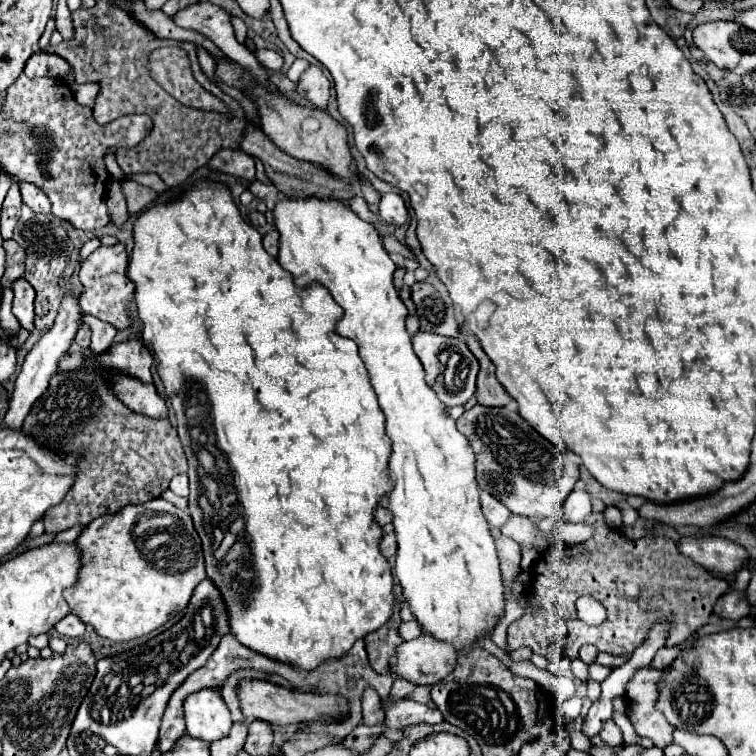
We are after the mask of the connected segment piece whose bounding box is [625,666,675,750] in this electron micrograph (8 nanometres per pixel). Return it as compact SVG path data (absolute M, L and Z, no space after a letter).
M651 666L637 670L625 688L625 700L631 710L629 720L635 732L641 738L653 740L653 744L663 750L665 746L673 744L675 728L655 708L659 700L659 680L661 670L655 670Z

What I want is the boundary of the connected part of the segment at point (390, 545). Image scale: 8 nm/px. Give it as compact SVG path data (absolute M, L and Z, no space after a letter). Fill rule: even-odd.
M385 534L383 540L381 540L381 554L385 558L391 558L391 556L395 556L395 552L397 552L397 538L395 538L395 534Z

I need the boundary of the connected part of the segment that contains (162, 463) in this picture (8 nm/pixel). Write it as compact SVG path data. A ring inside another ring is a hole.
M135 336L121 344L115 344L109 352L101 356L93 356L87 362L87 366L77 372L67 372L67 374L57 372L51 378L49 388L35 400L21 430L33 436L39 444L53 448L57 452L77 452L83 448L83 458L79 460L79 472L77 472L73 488L67 492L61 504L53 506L43 516L45 532L63 532L75 524L89 524L99 516L115 514L123 506L143 504L147 500L159 498L169 488L169 480L175 474L187 472L187 458L179 442L177 430L167 420L153 420L149 416L141 416L129 410L123 402L119 402L113 396L113 392L109 390L109 380L105 378L107 372L119 370L119 372L127 372L139 378L141 382L151 382L151 366L153 366L153 354L143 344L143 340Z

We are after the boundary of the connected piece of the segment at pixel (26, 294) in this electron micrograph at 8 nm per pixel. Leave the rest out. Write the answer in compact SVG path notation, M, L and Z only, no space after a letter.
M19 278L17 282L13 282L13 294L15 294L15 298L13 298L13 308L11 308L11 312L13 312L13 316L19 320L19 324L21 324L21 328L25 328L25 330L33 330L33 300L35 300L35 290L33 290L33 286L27 282L27 280L23 280L23 278Z

